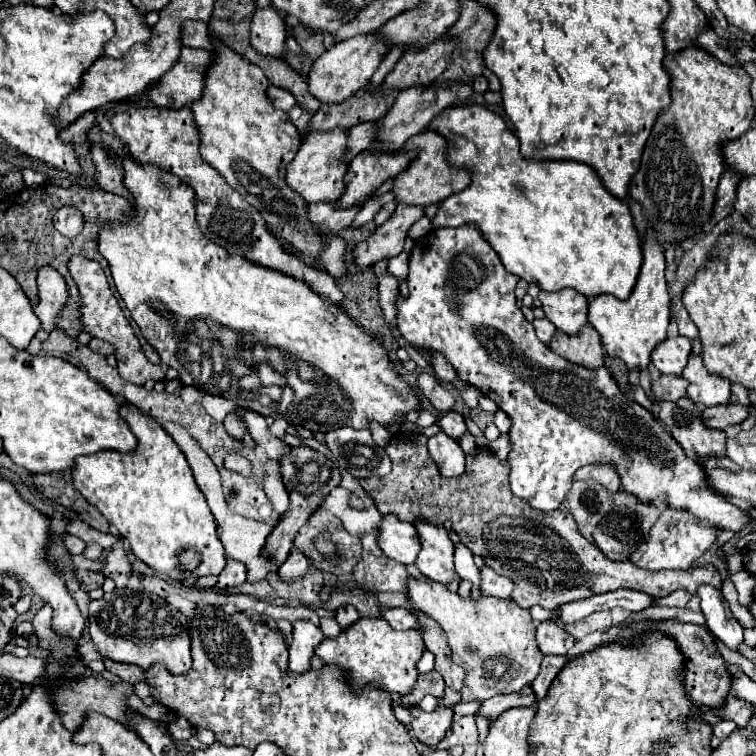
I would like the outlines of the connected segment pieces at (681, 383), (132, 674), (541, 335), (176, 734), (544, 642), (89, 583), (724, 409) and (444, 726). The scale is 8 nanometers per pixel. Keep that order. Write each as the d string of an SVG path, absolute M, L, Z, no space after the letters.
M660 375L656 381L652 381L652 395L660 401L678 401L686 395L688 381L678 375Z
M104 659L104 667L108 673L120 677L122 681L128 681L128 683L138 683L138 681L144 681L144 671L138 669L136 665L126 665L126 663L116 663L116 661L110 661L110 659Z
M534 319L534 329L536 329L536 335L542 343L548 343L556 331L556 327L548 319Z
M176 717L172 723L168 723L168 733L174 741L186 741L188 737L192 737L192 725L184 717Z
M542 621L536 629L536 641L542 655L566 655L574 645L574 637L556 621Z
M74 571L74 577L82 581L82 589L84 591L92 591L96 587L102 587L104 583L104 575L102 573L92 573L92 571Z
M728 403L728 405L714 405L704 409L704 423L712 429L726 429L728 425L738 425L748 417L750 409L740 403Z
M410 707L410 715L410 735L424 745L440 743L454 719L454 711L448 707L436 707L432 713L422 711L420 707Z

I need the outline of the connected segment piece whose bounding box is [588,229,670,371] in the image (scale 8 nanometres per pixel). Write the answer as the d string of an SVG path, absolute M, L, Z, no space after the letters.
M648 229L642 241L642 269L638 281L628 299L620 301L612 295L598 295L590 301L588 321L600 333L606 353L612 357L620 357L628 369L644 369L650 363L652 349L666 339L666 329L670 323L670 295L664 277L664 249L658 243L656 231Z

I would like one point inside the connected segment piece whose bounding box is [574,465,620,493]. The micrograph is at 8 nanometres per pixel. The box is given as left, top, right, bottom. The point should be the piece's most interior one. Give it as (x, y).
(605, 474)

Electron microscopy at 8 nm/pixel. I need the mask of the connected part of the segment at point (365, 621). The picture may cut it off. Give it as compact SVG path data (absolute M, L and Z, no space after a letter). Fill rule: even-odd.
M362 617L348 629L342 629L342 633L336 639L324 639L316 647L316 655L324 663L342 665L344 669L348 669L350 683L356 689L362 689L364 685L370 683L370 679L376 679L384 691L408 695L412 691L412 685L416 685L416 677L418 677L416 663L422 657L424 649L426 647L424 647L420 631L414 631L414 629L392 631L388 621L382 617ZM384 651L388 653L386 657L384 657Z

